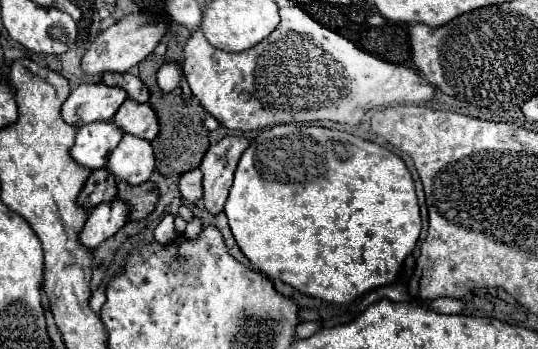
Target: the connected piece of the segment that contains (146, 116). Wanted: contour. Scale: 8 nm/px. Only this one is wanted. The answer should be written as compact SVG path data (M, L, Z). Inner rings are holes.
M127 99L117 111L117 115L113 117L113 121L125 133L133 133L147 141L153 141L159 133L159 121L149 103L137 103L137 101Z

